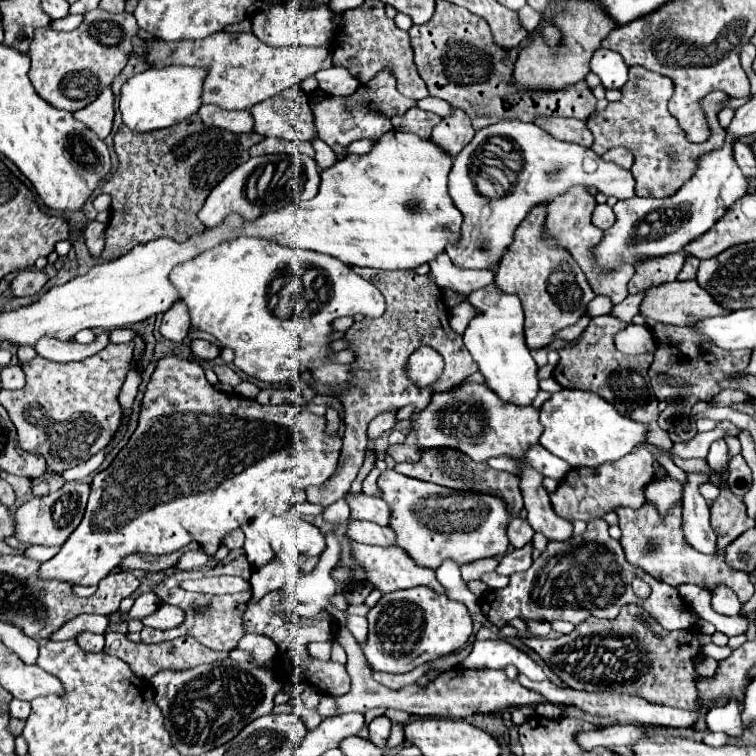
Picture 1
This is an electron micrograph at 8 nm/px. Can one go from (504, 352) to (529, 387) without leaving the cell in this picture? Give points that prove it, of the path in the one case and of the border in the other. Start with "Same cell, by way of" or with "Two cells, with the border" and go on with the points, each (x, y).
Same cell, by way of (513, 371)

